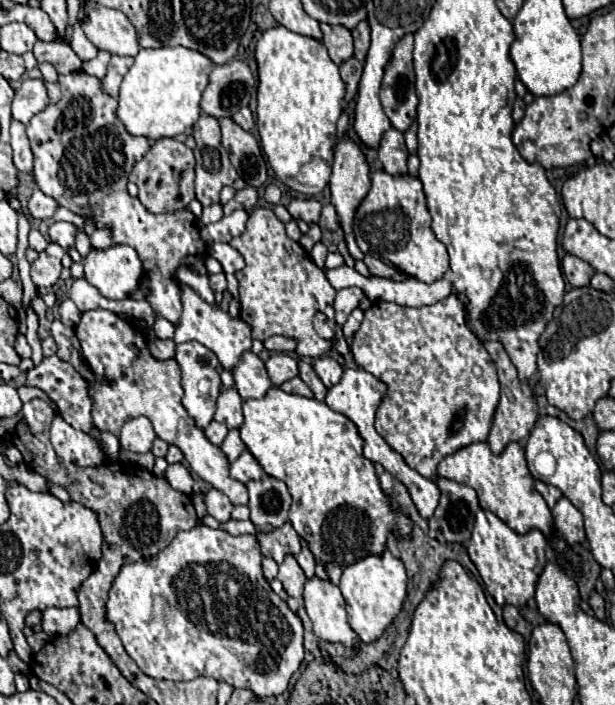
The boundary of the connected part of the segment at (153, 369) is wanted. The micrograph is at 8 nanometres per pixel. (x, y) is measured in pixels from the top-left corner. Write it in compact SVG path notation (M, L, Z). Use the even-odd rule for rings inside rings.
M96 309L82 313L82 319L76 327L76 337L82 347L82 361L98 377L94 381L88 381L88 391L92 399L92 421L98 429L118 435L120 427L128 419L144 415L154 425L156 437L164 439L168 445L176 445L198 477L208 481L214 489L226 493L234 505L248 503L246 485L228 475L230 463L220 447L212 445L202 429L196 429L196 423L182 407L184 389L180 385L180 367L174 359L162 361L152 357L146 333L138 325L114 315L112 311Z

